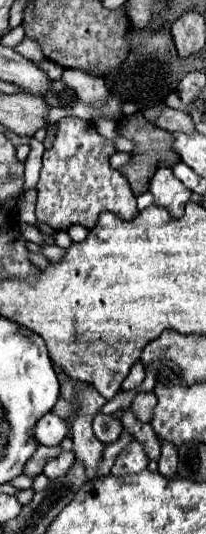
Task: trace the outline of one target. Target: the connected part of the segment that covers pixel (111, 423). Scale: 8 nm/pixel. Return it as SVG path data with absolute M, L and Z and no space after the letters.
M97 414L95 420L93 420L93 430L103 444L109 444L109 442L115 442L121 436L123 424L121 424L121 420L117 420L109 414Z

